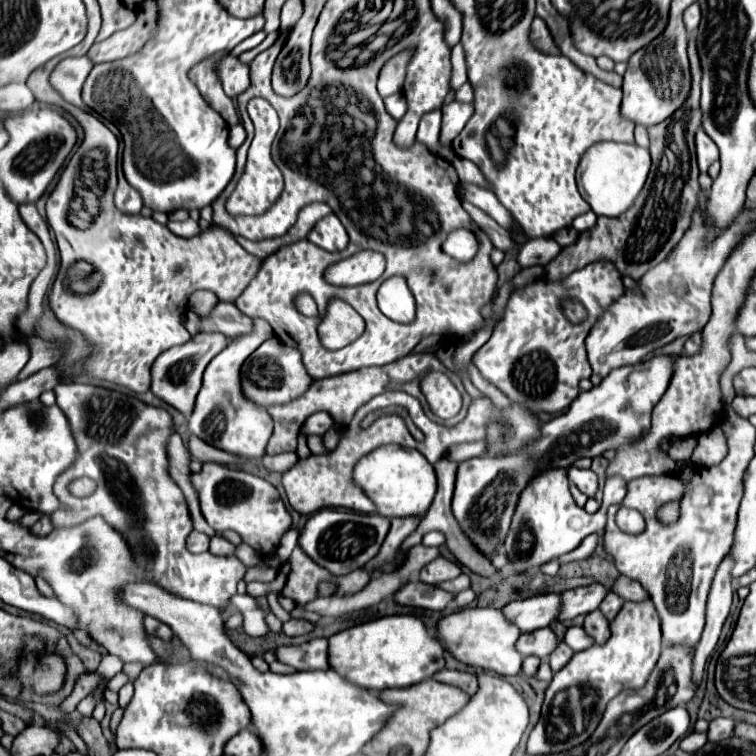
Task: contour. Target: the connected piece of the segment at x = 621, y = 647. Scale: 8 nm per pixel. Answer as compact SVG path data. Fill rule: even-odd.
M650 599L644 601L644 605L628 601L612 621L610 639L604 645L592 645L590 649L576 653L572 661L550 681L540 721L528 737L526 755L564 753L588 741L602 721L608 701L622 691L642 689L654 671L660 653L660 619L656 617L654 605ZM560 691L568 691L568 695L556 697Z

